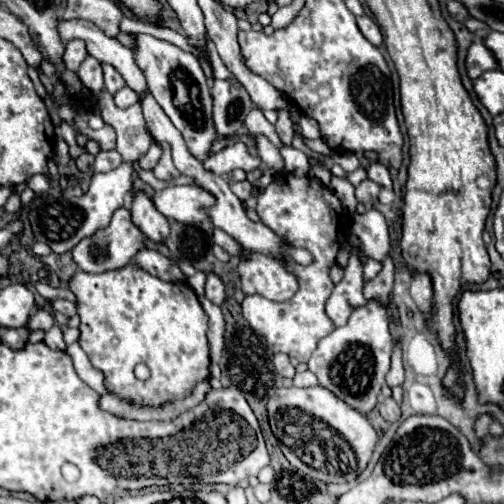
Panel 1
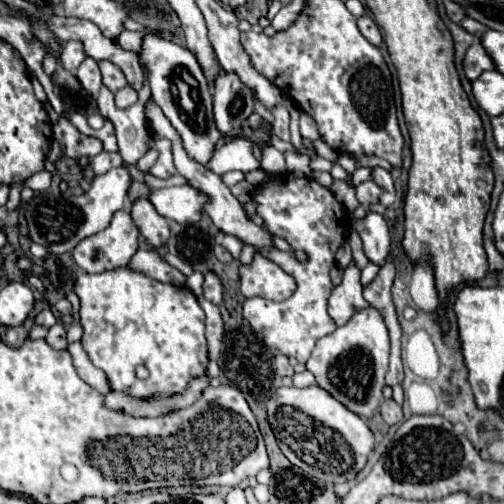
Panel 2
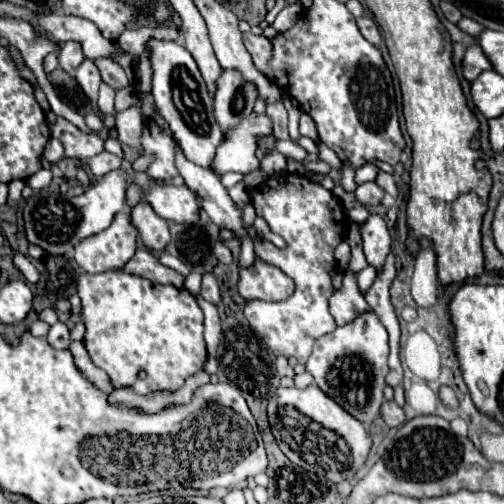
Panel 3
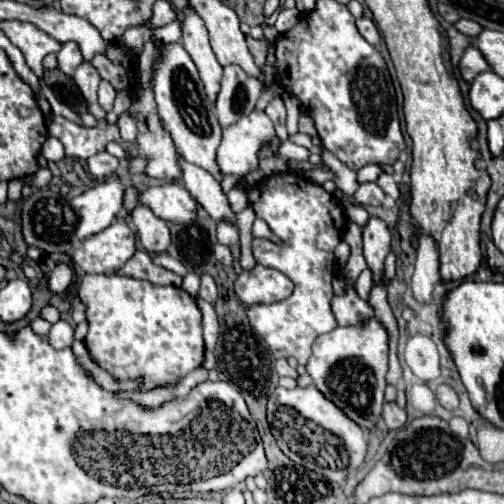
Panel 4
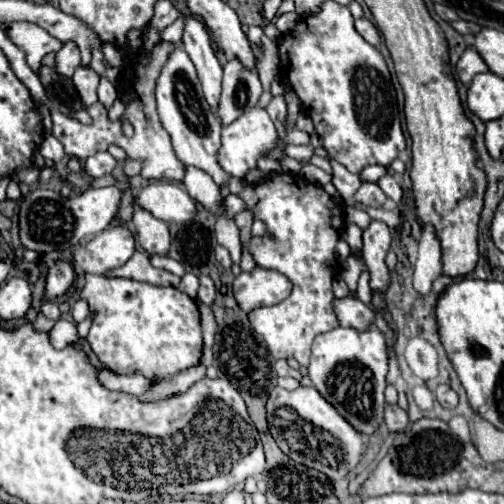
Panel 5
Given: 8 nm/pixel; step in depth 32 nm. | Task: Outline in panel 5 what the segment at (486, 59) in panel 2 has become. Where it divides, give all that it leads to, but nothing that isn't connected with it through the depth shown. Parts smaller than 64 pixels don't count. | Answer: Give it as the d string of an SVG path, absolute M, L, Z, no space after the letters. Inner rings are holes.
M466 48L456 64L456 74L464 86L470 86L472 78L486 70L488 70L488 66L484 64L484 60L480 58L480 54L474 48Z

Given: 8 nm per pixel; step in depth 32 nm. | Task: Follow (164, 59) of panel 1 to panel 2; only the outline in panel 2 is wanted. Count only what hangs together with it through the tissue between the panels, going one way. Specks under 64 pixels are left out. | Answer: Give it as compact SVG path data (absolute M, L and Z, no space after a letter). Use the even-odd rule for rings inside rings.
M146 36L142 44L140 62L146 64L150 70L148 80L152 88L152 100L160 106L164 116L170 120L170 124L178 132L186 154L198 164L206 166L222 134L216 128L216 122L212 116L212 96L204 80L204 74L200 72L200 66L196 64L196 58L192 56L192 52L188 52L176 42L156 38L156 36Z

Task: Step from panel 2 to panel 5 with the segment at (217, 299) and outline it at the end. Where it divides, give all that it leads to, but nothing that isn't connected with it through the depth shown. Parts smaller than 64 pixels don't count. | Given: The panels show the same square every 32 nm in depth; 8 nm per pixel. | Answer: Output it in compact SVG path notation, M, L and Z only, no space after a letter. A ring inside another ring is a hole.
M200 276L200 288L198 288L198 300L204 302L204 304L212 304L214 298L216 298L216 288L212 284L212 280L208 276Z

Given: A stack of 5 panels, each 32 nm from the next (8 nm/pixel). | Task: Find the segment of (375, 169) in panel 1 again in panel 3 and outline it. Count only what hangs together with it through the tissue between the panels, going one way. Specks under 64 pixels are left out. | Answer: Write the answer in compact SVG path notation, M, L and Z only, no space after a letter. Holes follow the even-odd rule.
M380 170L380 174L378 174L376 182L378 182L378 186L380 186L384 192L388 192L390 196L394 196L394 198L396 198L398 188L396 188L396 182L394 182L392 174L386 174L386 172L382 172L382 170Z

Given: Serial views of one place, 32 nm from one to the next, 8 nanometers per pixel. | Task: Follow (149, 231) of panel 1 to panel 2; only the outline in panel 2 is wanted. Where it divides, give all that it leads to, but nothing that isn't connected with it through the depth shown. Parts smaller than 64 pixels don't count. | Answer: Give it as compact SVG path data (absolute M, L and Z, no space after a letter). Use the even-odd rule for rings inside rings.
M140 198L140 200L134 202L134 206L132 206L132 222L138 226L144 240L154 248L162 248L170 238L170 228L168 228L166 218L162 218L152 208L152 204L148 204L146 198Z

